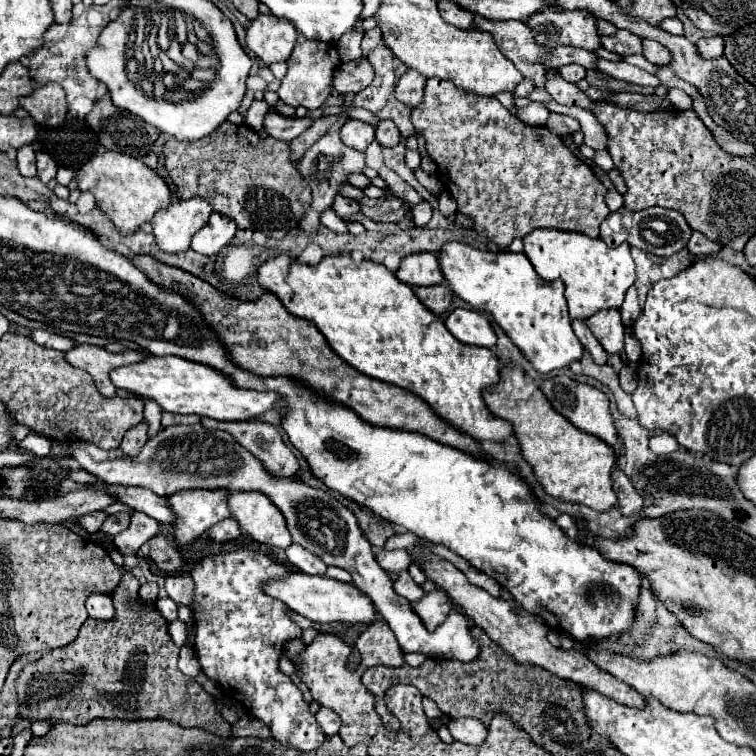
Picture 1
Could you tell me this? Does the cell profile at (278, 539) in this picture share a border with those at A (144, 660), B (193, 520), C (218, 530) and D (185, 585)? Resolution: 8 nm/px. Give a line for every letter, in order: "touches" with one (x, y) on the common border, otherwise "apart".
A: apart
B: touches (227, 504)
C: touches (238, 522)
D: apart

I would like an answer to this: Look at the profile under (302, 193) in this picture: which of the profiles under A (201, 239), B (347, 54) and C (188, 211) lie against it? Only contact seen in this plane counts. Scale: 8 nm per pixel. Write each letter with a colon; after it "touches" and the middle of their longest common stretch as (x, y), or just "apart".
A: touches (227, 217)
B: apart
C: touches (197, 197)

